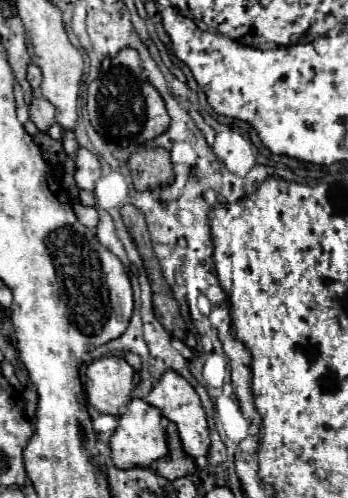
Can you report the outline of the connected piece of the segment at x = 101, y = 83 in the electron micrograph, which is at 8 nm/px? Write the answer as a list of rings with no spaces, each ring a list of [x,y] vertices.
[[[125,48],[111,60],[109,72],[95,78],[87,88],[87,110],[93,128],[107,142],[127,148],[143,146],[145,142],[161,136],[169,128],[169,114],[159,92],[141,80],[141,58],[133,48]]]

